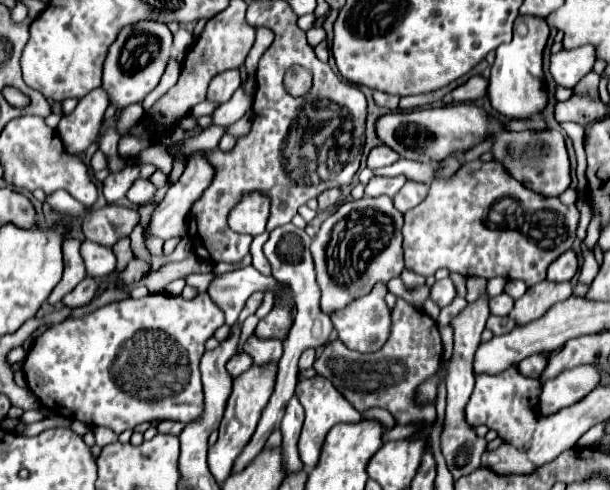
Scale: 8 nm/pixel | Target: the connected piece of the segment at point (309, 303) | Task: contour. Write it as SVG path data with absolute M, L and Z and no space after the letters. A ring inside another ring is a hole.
M285 224L285 226L279 226L275 228L271 234L269 234L269 240L263 244L263 254L267 256L271 268L273 268L273 278L287 284L295 296L295 304L297 304L297 316L295 316L295 322L293 322L293 328L287 336L287 340L283 342L283 356L279 360L279 372L277 372L277 384L275 384L275 390L271 394L271 400L269 404L263 408L261 412L261 418L259 418L259 424L257 424L257 430L255 434L251 436L249 444L243 448L243 452L239 454L239 458L235 460L233 464L233 470L231 474L237 474L241 472L247 464L253 462L253 458L261 452L261 448L265 446L265 440L269 438L269 434L279 428L281 424L281 418L285 414L285 406L289 402L289 396L293 396L295 392L295 384L297 384L297 362L299 362L299 356L303 354L303 350L307 348L317 348L317 346L323 346L329 342L329 334L333 330L333 324L329 320L327 314L321 312L319 308L319 298L321 298L321 290L315 282L315 268L313 268L313 258L311 258L311 252L309 252L309 244L311 244L311 238L305 234L305 230L299 230L295 228L293 224Z

